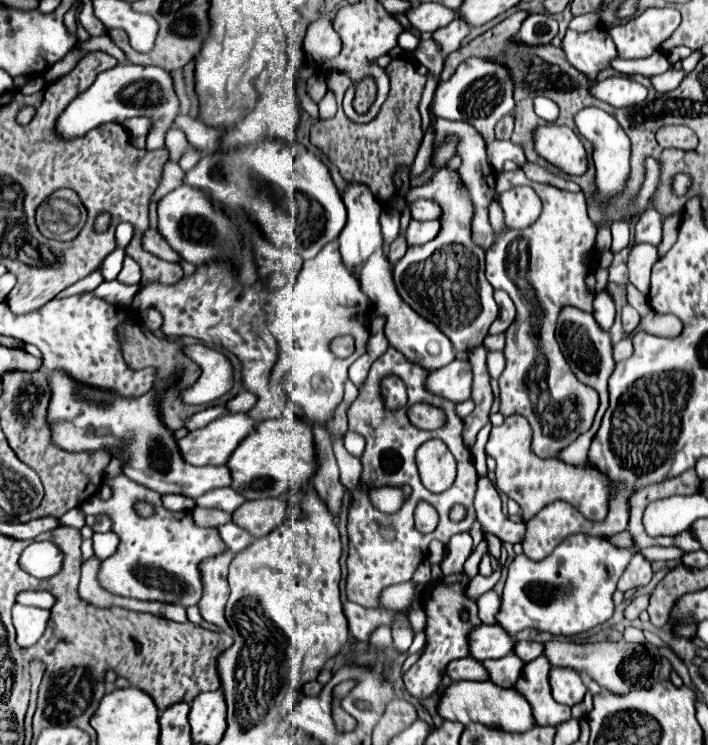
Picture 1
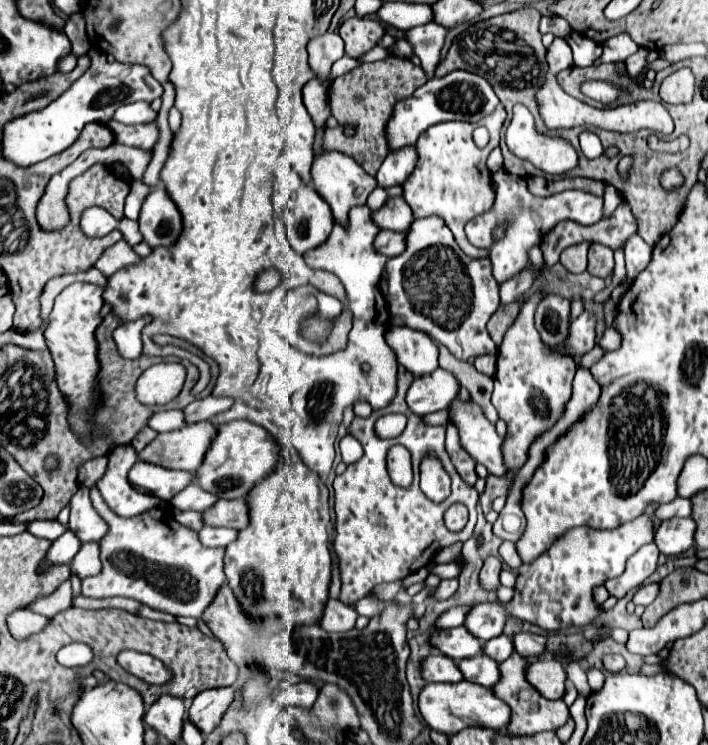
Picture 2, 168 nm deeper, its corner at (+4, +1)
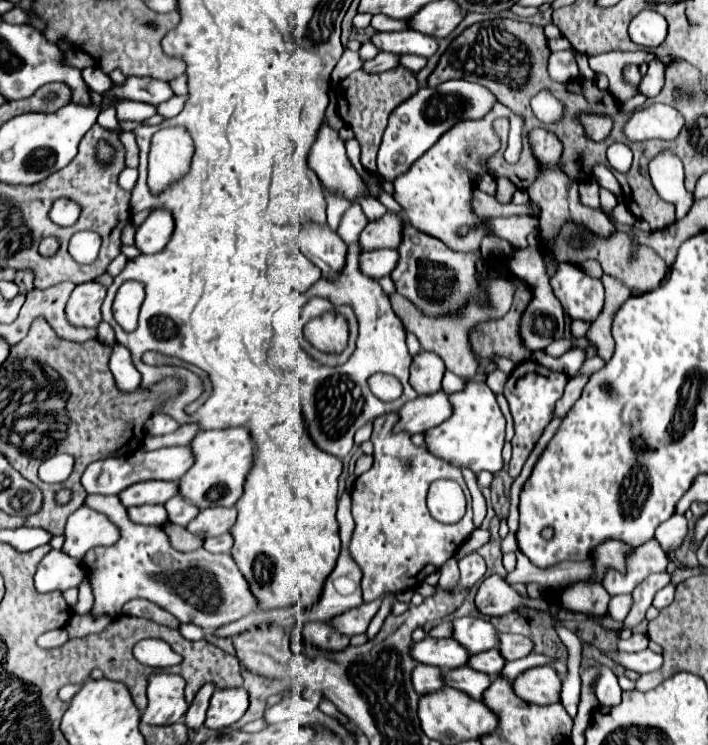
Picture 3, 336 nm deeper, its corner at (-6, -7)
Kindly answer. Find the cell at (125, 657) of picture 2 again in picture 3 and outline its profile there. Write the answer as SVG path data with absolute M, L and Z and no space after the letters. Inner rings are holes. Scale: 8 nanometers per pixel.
M152 674L148 680L148 706L142 712L144 724L174 724L184 718L186 682L176 674Z

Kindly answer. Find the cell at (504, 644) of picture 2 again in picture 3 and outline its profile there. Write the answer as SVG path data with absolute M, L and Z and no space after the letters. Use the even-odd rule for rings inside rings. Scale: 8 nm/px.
M494 648L494 650L482 652L482 654L470 654L468 666L474 668L474 670L478 670L478 672L484 672L488 676L496 676L502 670L502 666L504 666L504 658Z

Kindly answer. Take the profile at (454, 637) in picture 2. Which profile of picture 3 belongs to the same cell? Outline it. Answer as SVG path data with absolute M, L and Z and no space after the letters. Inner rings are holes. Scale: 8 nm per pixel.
M426 636L420 642L414 642L410 646L410 656L414 656L416 662L436 666L440 670L460 668L468 662L468 652L452 638L438 640L432 636Z

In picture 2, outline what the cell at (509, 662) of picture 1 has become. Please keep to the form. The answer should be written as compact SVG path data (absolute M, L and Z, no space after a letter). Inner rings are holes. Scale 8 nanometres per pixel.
M474 656L474 658L466 658L458 662L464 680L472 680L476 684L482 684L486 688L492 688L498 680L500 680L500 664L496 664L496 660L492 660L490 656Z

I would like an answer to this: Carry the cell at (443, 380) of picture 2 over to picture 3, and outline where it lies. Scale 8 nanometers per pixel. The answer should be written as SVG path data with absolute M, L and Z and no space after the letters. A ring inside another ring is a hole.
M442 390L430 396L418 396L398 410L398 422L394 424L394 432L408 432L410 436L420 434L444 422L450 414L452 406L448 402L448 394L444 394Z

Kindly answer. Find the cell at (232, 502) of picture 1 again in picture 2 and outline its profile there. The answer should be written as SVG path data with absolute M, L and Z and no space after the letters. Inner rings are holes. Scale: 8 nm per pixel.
M190 484L172 498L172 506L178 510L204 512L204 510L212 508L212 504L216 504L216 500L218 500L216 496L212 496L210 492L204 492L198 484Z

